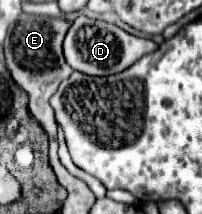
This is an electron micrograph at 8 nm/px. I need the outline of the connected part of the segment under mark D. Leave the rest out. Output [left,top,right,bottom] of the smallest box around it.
[64,16,158,76]

